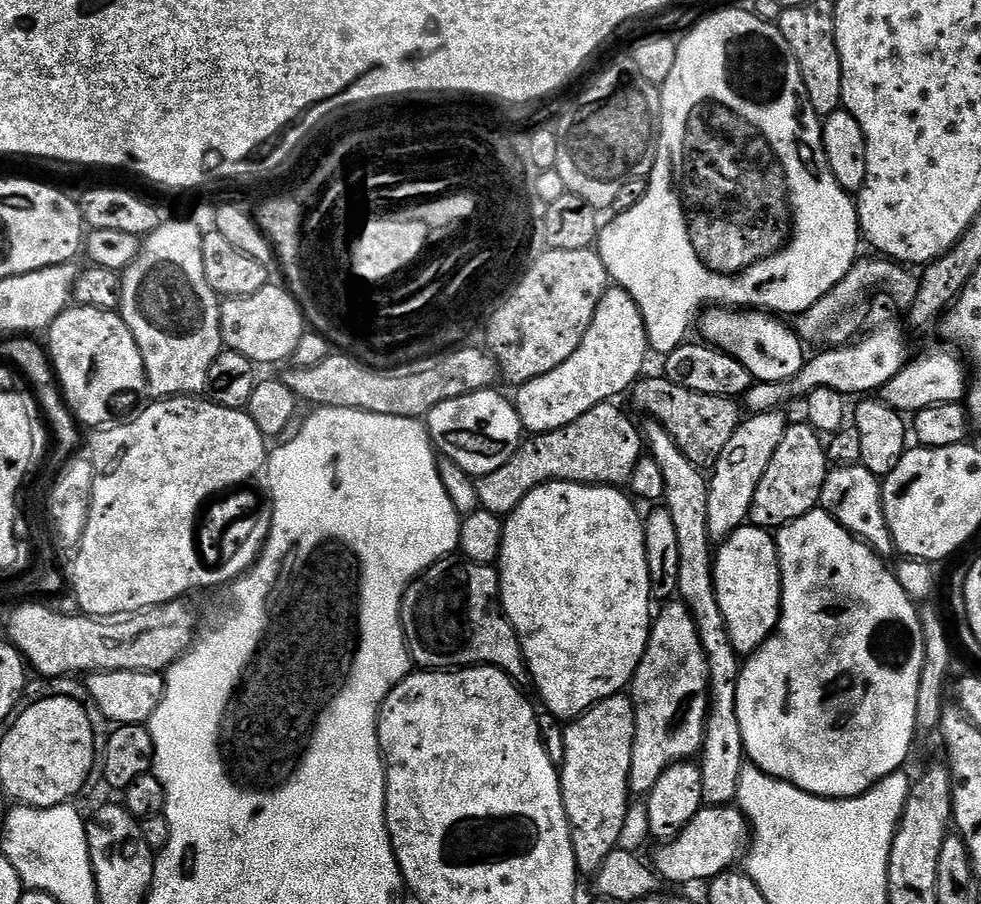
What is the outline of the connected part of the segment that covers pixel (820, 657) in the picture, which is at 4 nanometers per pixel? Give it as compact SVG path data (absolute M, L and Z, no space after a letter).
M813 510L802 518L794 522L785 524L774 536L778 558L780 559L780 622L776 625L775 632L762 647L753 652L751 656L743 661L738 678L738 726L742 726L742 742L744 743L745 757L755 767L760 768L766 774L770 774L779 780L785 780L787 784L793 784L795 788L801 788L803 792L809 792L815 796L824 796L827 800L848 800L851 796L861 796L868 792L882 778L886 778L892 772L899 772L905 767L904 763L908 760L908 755L912 752L912 739L918 736L916 730L916 715L918 714L918 678L922 678L922 666L924 665L924 635L922 634L922 622L917 605L908 597L906 590L898 582L895 571L891 567L887 568L885 561L879 556L871 546L851 536L829 512L823 510Z

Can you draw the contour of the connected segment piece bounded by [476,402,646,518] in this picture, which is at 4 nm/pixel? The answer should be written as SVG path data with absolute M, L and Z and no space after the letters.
M616 402L599 404L586 410L582 418L570 422L570 426L525 439L506 466L498 466L498 470L476 480L480 507L506 518L530 490L555 480L571 484L602 484L610 488L627 485L634 474L634 466L638 466L638 458L645 455L646 449L638 424L618 405Z

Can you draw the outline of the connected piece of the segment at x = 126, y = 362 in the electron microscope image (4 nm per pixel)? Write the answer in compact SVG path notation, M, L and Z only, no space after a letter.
M69 306L46 330L46 347L56 379L73 416L81 425L96 430L104 426L105 406L112 392L120 388L140 388L140 372L144 359L136 356L138 342L130 334L130 326L119 311L98 310L83 306Z

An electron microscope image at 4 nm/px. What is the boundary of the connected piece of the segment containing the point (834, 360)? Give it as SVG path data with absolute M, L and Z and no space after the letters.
M888 324L881 332L876 332L873 336L864 334L855 342L843 346L832 346L827 350L820 350L816 357L809 359L805 363L804 369L801 370L796 377L786 382L756 382L753 383L752 389L744 393L742 397L742 404L749 413L755 414L757 412L775 412L783 409L783 404L791 402L795 396L806 398L814 390L819 388L829 388L830 390L838 390L843 392L845 397L852 398L855 392L864 392L860 394L872 394L875 390L883 389L886 382L890 382L890 378L894 378L894 374L898 374L898 370L902 370L904 365L910 359L908 353L908 340L904 337L904 332L896 324Z

